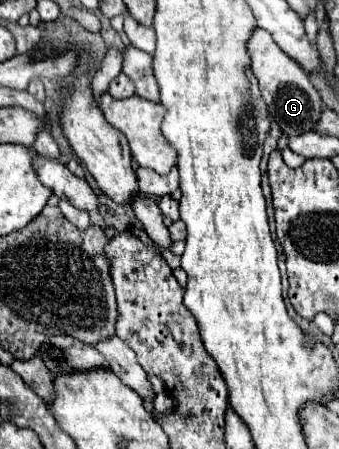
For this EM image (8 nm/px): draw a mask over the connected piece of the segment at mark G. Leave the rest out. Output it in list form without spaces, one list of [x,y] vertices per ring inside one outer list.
[[[257,27],[251,33],[247,41],[247,53],[251,57],[251,67],[259,81],[263,101],[267,103],[267,111],[285,133],[279,139],[279,147],[283,149],[287,145],[287,135],[297,135],[297,133],[315,129],[315,123],[319,121],[319,115],[321,115],[321,97],[311,85],[309,75],[299,67],[295,59],[287,57],[287,53],[279,49],[279,45],[273,41],[273,37],[267,31]]]

